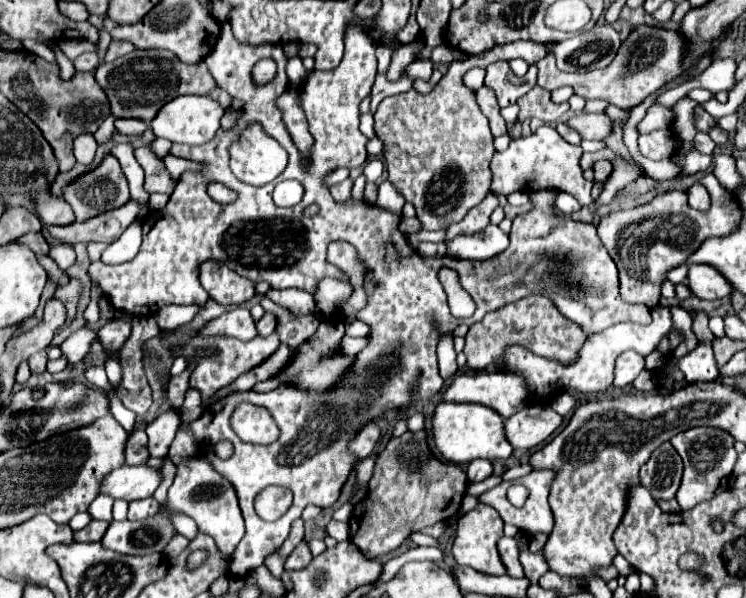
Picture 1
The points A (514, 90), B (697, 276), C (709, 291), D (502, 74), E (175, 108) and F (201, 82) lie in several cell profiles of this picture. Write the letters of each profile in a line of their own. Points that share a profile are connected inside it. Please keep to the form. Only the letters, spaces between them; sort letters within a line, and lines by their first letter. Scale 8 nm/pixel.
A D
B C
E
F

